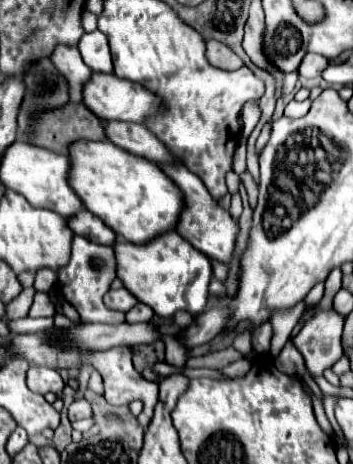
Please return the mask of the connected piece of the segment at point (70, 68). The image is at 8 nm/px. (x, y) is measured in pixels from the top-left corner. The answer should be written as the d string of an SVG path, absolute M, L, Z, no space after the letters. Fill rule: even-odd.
M58 46L52 54L52 64L56 66L62 78L68 78L68 92L72 102L82 102L82 84L90 78L92 70L84 64L80 52L76 48Z

